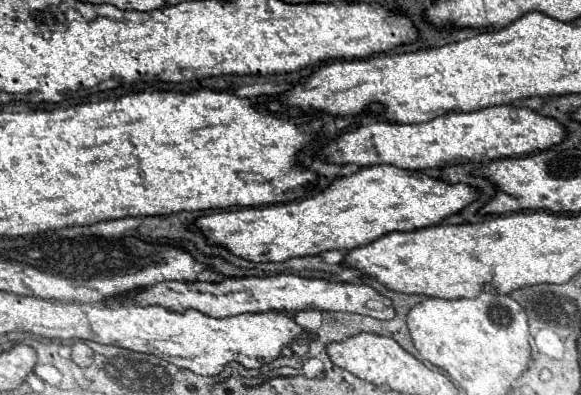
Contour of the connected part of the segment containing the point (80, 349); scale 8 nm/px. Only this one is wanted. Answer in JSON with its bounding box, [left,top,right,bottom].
[72,341,94,367]

